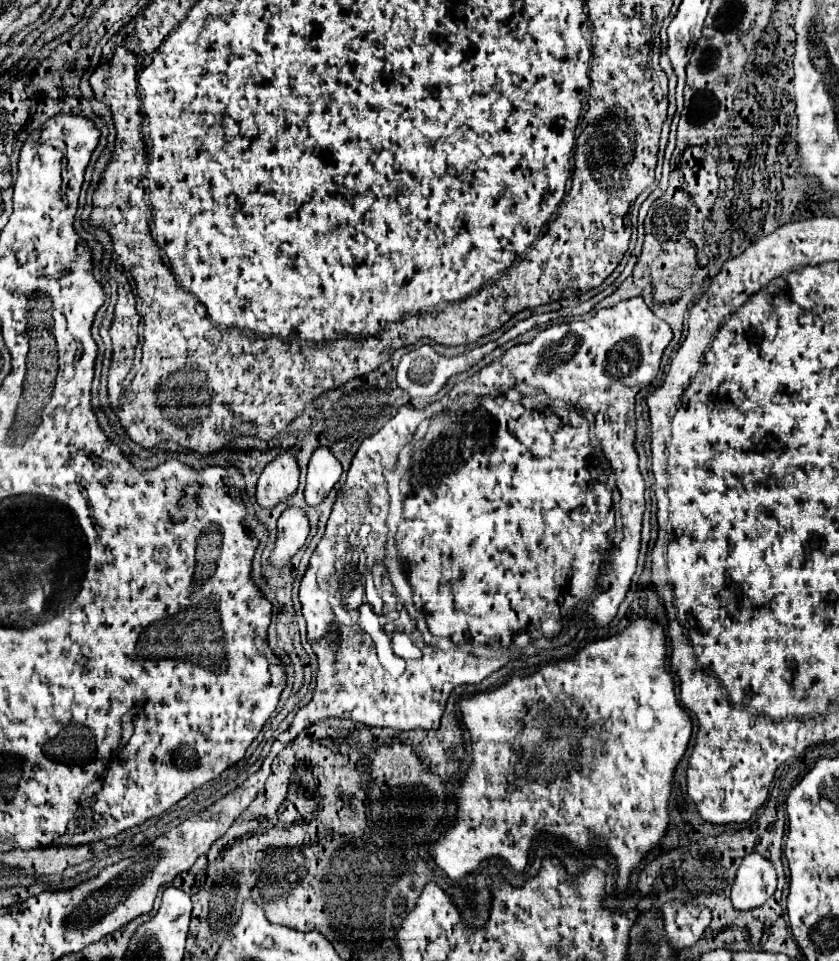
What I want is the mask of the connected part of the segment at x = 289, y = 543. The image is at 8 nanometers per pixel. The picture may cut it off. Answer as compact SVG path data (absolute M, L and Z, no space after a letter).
M298 508L284 510L284 514L278 518L276 546L270 552L270 564L276 570L282 570L292 564L292 558L308 538L308 530L310 530L308 518L302 510Z

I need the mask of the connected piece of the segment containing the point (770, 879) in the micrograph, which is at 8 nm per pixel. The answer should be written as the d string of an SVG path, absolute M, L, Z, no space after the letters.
M748 854L732 884L732 906L740 912L760 908L776 890L776 870L760 854Z

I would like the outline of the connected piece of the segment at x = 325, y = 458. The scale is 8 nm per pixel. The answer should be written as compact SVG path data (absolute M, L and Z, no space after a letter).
M318 448L318 452L312 454L312 460L308 464L306 474L306 488L304 488L304 500L308 506L318 506L326 500L334 484L340 480L342 466L334 458L330 448Z

